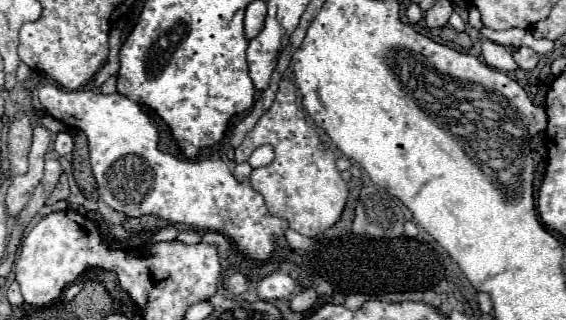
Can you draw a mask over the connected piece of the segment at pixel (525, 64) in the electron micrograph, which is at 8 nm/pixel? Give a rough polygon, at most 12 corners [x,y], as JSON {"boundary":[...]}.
{"boundary":[[521,46],[513,52],[517,66],[525,72],[533,70],[539,54]]}

